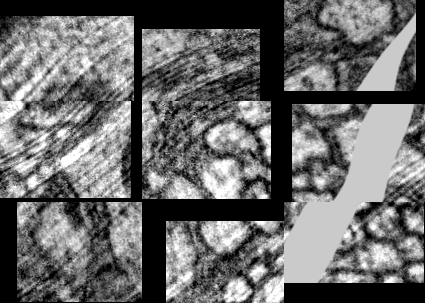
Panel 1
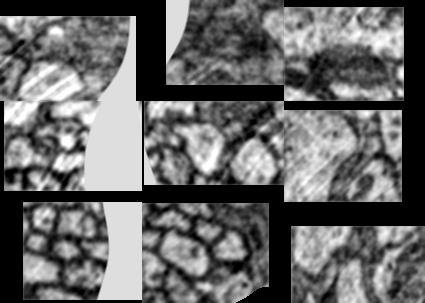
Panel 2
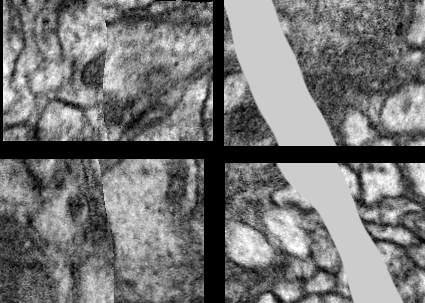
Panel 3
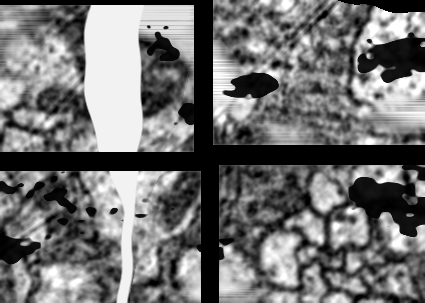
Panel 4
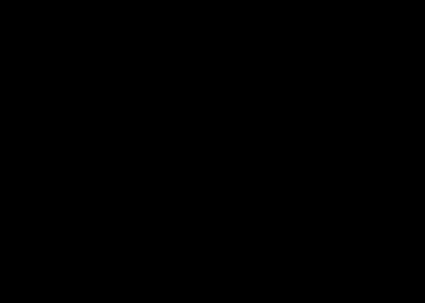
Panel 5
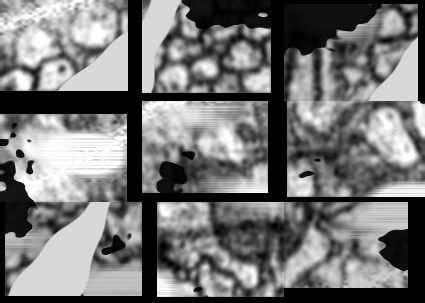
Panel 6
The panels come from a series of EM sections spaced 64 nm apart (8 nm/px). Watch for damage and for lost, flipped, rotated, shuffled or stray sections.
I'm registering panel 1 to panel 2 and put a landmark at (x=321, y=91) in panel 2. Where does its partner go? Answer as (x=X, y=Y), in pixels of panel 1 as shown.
(x=92, y=107)

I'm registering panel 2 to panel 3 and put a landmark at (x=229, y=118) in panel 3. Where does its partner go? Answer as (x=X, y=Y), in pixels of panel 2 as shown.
(x=276, y=44)

